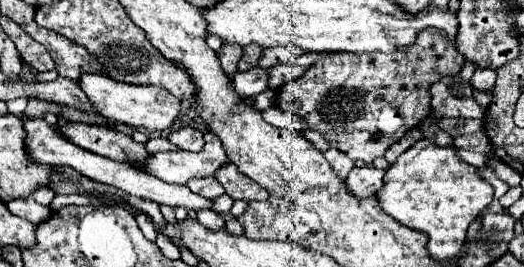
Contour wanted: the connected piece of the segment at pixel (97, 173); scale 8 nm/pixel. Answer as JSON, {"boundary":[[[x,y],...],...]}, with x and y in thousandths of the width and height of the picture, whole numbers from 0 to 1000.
{"boundary":[[[50,442],[46,449],[46,479],[53,494],[50,509],[50,562],[61,584],[61,599],[80,607],[80,614],[115,614],[115,622],[134,622],[141,629],[149,652],[218,697],[240,727],[263,734],[263,742],[282,742],[294,749],[302,764],[321,764],[321,772],[351,772],[359,787],[385,787],[385,779],[401,779],[405,757],[363,719],[355,697],[340,697],[340,689],[317,689],[313,674],[302,674],[279,644],[267,644],[244,614],[233,607],[218,607],[218,599],[202,599],[179,569],[164,569],[156,554],[149,554],[145,539],[137,539],[134,524],[126,524],[115,494],[111,472],[95,472],[92,457],[84,457],[84,442]]]}

